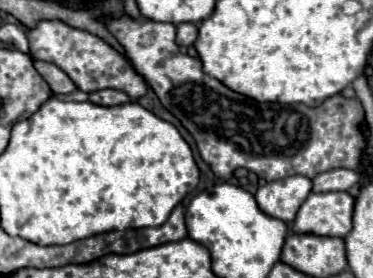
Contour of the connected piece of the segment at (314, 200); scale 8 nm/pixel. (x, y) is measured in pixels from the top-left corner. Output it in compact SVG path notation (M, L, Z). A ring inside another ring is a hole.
M312 192L300 206L292 230L298 234L344 238L352 230L354 202L354 196L348 192Z

